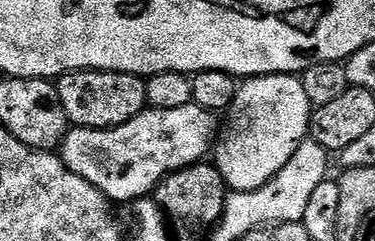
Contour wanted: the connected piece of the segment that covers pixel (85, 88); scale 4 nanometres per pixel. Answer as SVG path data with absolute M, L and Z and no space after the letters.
M75 70L72 74L62 75L57 79L56 85L67 120L83 130L111 130L147 109L146 83L136 74L121 74L115 70Z

